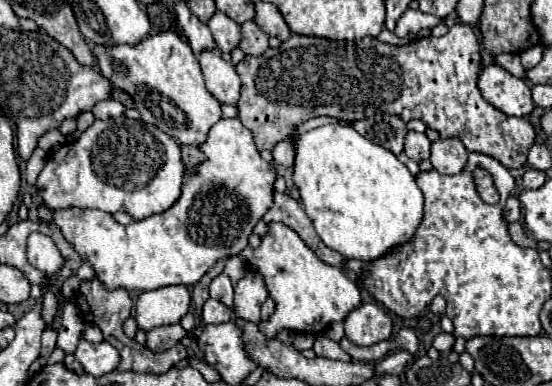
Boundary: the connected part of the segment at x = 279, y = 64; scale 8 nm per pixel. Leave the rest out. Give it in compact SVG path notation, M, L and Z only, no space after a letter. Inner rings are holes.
M456 23L450 27L450 31L444 35L444 37L426 37L426 39L414 39L410 41L408 45L402 45L402 47L396 47L396 45L388 45L388 43L380 43L378 39L374 37L364 37L360 39L358 43L356 41L332 41L332 39L320 39L320 37L306 37L306 35L292 35L292 39L284 41L278 49L268 49L264 55L258 55L258 57L252 57L252 55L246 55L238 65L236 65L236 71L242 79L242 89L240 89L240 101L238 101L238 111L240 111L240 121L244 123L244 127L248 127L254 137L256 137L256 145L260 147L262 153L266 151L272 151L276 143L280 141L286 141L288 137L292 141L298 141L298 133L296 129L312 119L312 117L318 117L318 115L326 115L326 117L332 117L336 119L338 123L342 125L352 125L352 121L360 121L360 119L368 119L368 117L376 117L376 115L396 115L400 117L404 123L408 123L410 119L420 119L426 123L426 127L434 129L440 133L442 139L448 139L448 137L458 137L466 151L468 153L484 153L484 155L490 155L494 157L496 161L500 161L504 167L508 169L520 169L524 163L526 163L526 155L528 151L532 149L534 145L534 127L530 125L528 119L522 119L522 117L508 117L504 115L500 109L492 107L480 93L478 89L478 75L482 73L484 69L484 63L482 63L482 55L480 55L480 45L478 45L478 39L472 31L470 25L464 25L464 23Z

